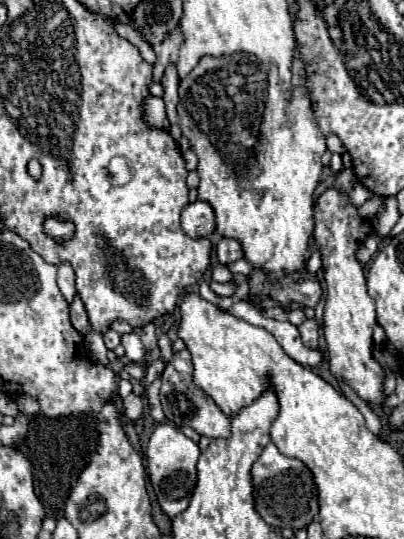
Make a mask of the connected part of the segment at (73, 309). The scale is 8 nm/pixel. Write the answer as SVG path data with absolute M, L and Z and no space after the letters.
M76 296L74 302L70 304L70 320L72 320L72 326L82 334L86 336L86 332L92 330L90 322L88 322L88 314L86 314L86 308L82 304L82 300Z

